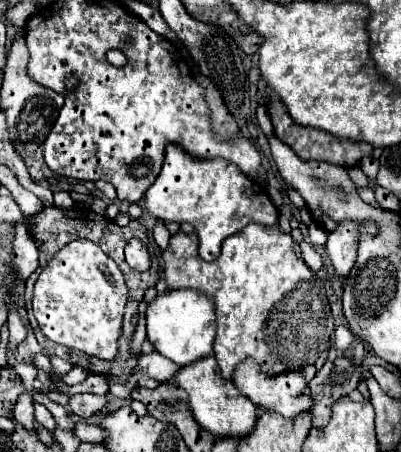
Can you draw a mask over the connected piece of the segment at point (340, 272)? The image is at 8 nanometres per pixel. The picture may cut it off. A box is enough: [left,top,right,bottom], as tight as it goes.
[326,219,378,277]

